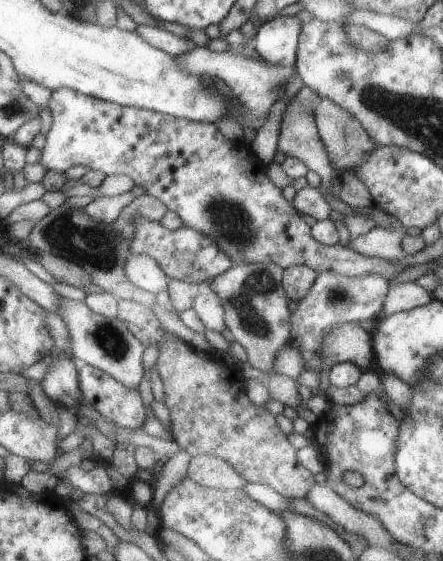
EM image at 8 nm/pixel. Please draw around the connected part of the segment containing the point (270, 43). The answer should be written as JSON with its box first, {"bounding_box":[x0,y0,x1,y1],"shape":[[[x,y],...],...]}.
{"bounding_box":[252,16,301,67],"shape":[[[278,16],[270,18],[256,27],[257,32],[252,39],[254,49],[260,59],[277,66],[294,67],[298,36],[301,32],[301,22],[296,16]]]}

